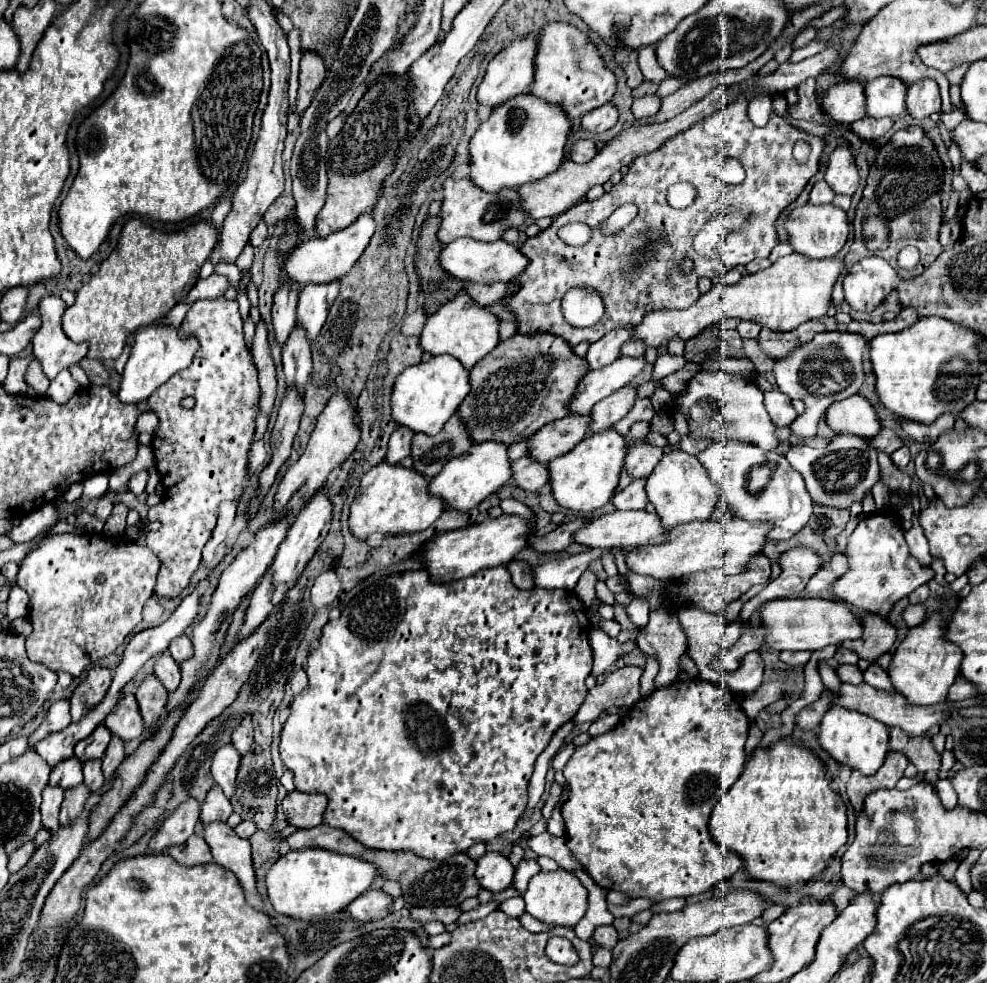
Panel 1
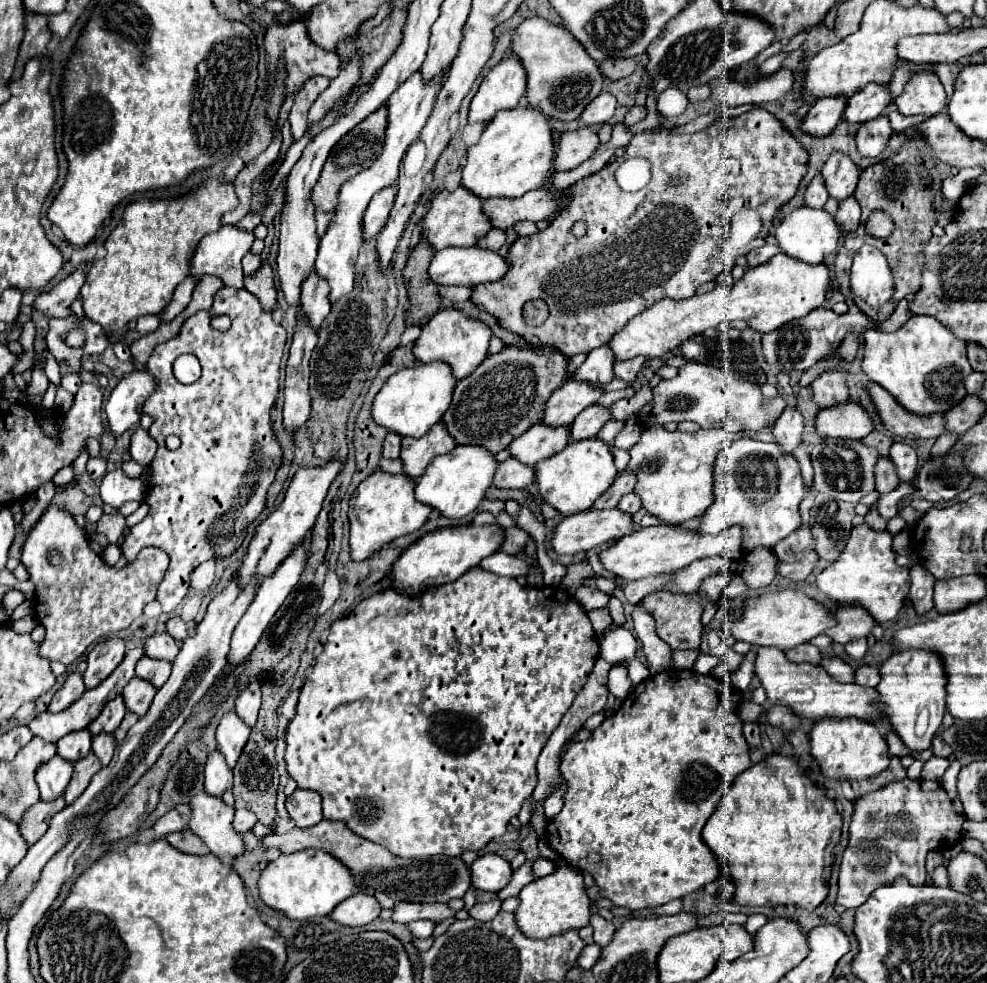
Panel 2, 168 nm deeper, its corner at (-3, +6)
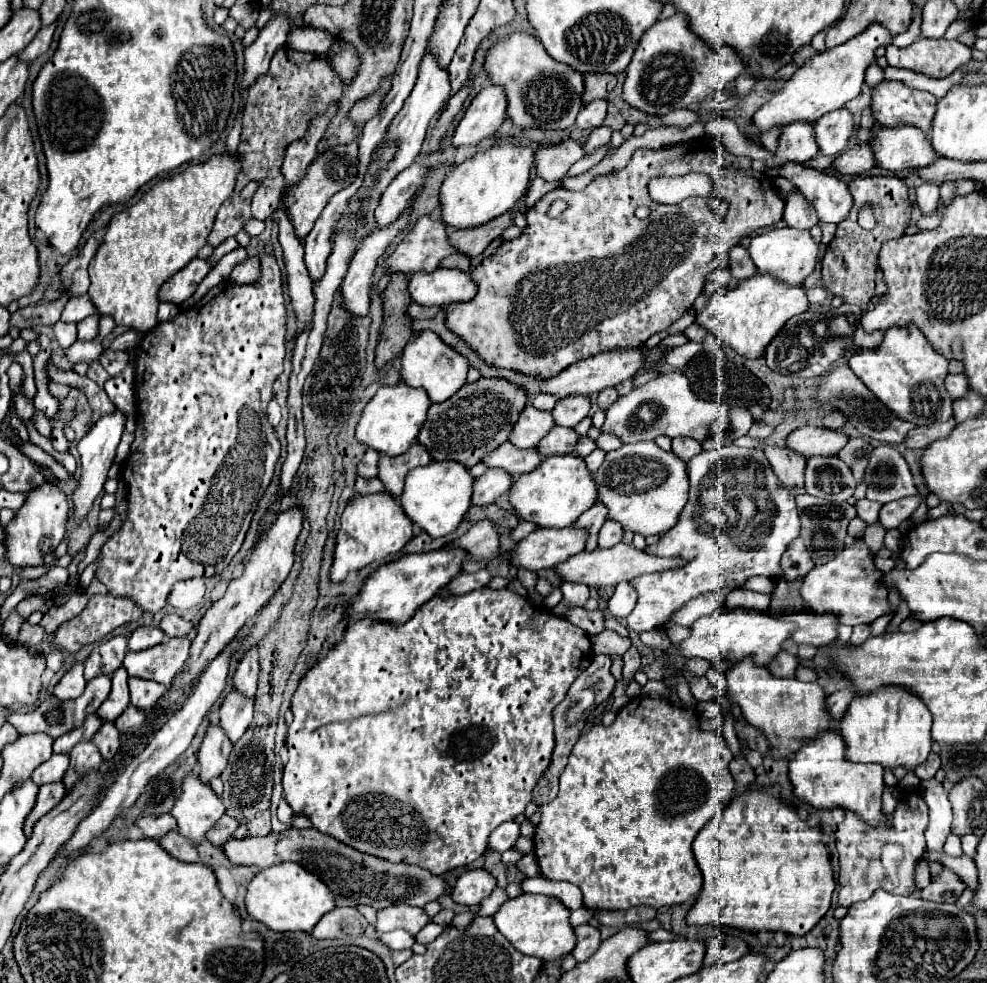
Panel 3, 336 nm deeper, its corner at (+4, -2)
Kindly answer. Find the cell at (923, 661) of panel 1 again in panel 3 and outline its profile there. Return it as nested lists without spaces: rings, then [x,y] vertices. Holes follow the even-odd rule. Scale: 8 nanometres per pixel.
[[[877,689],[871,697],[855,697],[845,711],[841,725],[845,759],[853,763],[879,763],[883,769],[915,769],[931,753],[931,713],[907,689]]]

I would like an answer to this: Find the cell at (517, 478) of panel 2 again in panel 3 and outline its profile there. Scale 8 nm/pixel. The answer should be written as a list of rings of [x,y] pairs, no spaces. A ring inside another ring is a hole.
[[[487,469],[473,483],[471,503],[473,505],[495,503],[497,497],[505,495],[511,489],[511,481],[513,481],[513,477],[507,477],[507,473],[503,473],[501,469]]]

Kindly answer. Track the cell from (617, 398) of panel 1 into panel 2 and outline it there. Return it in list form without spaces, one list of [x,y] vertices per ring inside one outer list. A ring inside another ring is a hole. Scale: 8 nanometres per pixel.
[[[602,405],[586,407],[570,425],[572,441],[582,441],[586,437],[596,437],[598,431],[602,429],[602,425],[610,419],[612,419],[610,407],[602,407]]]

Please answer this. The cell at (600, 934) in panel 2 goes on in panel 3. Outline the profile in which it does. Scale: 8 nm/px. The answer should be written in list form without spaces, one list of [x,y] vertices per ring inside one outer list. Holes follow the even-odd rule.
[[[579,925],[579,927],[575,927],[575,935],[577,935],[577,945],[573,949],[573,957],[577,961],[587,961],[601,945],[599,929],[595,929],[591,925]]]

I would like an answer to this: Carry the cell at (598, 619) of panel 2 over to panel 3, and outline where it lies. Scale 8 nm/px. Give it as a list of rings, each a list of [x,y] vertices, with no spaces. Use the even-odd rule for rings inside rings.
[[[583,607],[569,609],[567,621],[571,621],[573,625],[577,625],[579,629],[583,629],[589,635],[597,635],[603,631],[603,613],[599,609],[597,611],[587,611]]]

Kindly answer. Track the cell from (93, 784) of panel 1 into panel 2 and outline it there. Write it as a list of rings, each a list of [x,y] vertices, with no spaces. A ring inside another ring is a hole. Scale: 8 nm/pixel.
[[[102,735],[102,737],[94,737],[92,739],[92,753],[100,759],[102,767],[106,767],[114,755],[116,743],[114,743],[114,735]]]

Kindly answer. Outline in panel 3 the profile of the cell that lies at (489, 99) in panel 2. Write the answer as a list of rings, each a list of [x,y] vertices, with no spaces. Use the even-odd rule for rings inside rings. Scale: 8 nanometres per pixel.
[[[487,85],[473,97],[463,119],[457,123],[451,145],[479,145],[483,139],[493,137],[505,121],[505,113],[507,101],[503,89],[497,85]]]

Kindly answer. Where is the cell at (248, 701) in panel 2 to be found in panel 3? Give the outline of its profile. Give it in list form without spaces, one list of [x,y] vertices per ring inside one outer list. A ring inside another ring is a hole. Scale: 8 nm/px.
[[[251,647],[251,651],[247,651],[243,655],[243,659],[237,663],[233,683],[239,691],[243,691],[247,695],[255,695],[257,675],[259,675],[259,651],[257,651],[257,647]]]

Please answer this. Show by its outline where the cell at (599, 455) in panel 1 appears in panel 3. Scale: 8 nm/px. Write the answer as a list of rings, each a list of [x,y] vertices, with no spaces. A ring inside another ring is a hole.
[[[553,455],[541,461],[541,465],[517,477],[509,489],[509,503],[521,521],[531,521],[537,527],[571,527],[581,513],[595,505],[595,483],[585,461],[575,455]]]

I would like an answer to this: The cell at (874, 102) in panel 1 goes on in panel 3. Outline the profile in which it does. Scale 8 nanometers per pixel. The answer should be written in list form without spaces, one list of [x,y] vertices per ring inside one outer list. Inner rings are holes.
[[[843,107],[823,115],[815,121],[815,143],[819,155],[839,155],[847,147],[847,139],[853,135],[853,117]]]

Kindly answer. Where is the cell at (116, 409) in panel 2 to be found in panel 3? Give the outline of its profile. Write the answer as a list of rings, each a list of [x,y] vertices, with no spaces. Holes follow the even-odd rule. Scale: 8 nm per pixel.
[[[115,411],[115,413],[111,413],[111,415],[101,417],[101,419],[95,423],[95,427],[77,443],[77,451],[79,451],[79,455],[81,455],[81,477],[77,479],[77,487],[75,487],[75,491],[73,491],[73,519],[75,519],[75,523],[81,523],[81,521],[89,515],[95,499],[97,499],[97,497],[101,495],[101,491],[103,491],[103,483],[105,483],[107,471],[109,471],[109,467],[111,467],[111,463],[113,463],[115,449],[117,449],[117,445],[119,445],[121,433],[123,433],[123,425],[125,425],[123,413],[121,413],[121,411]]]

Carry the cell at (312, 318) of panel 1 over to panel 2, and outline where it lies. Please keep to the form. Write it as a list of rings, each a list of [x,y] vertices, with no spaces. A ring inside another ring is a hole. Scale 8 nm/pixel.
[[[416,71],[408,77],[408,81],[404,81],[390,95],[390,99],[388,99],[388,129],[386,129],[386,141],[384,141],[382,155],[374,161],[372,167],[364,169],[362,173],[358,173],[356,177],[348,179],[342,185],[340,205],[338,205],[336,217],[332,219],[326,235],[320,239],[318,259],[316,259],[316,275],[322,277],[330,287],[330,293],[328,293],[330,303],[334,303],[336,299],[340,299],[342,295],[348,295],[352,291],[352,287],[354,287],[354,265],[356,265],[356,259],[358,259],[358,249],[362,247],[362,215],[364,215],[364,209],[370,203],[374,193],[378,193],[384,187],[392,187],[394,181],[398,179],[398,165],[400,165],[406,149],[414,143],[414,139],[418,139],[420,131],[424,129],[426,121],[430,119],[436,97],[442,89],[442,81],[444,81],[442,75],[438,75],[430,81],[424,81],[422,73]]]

